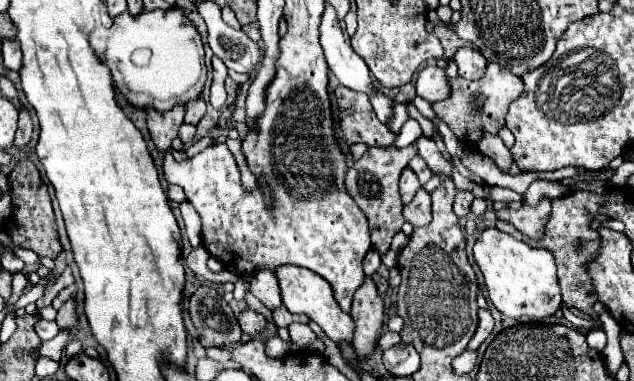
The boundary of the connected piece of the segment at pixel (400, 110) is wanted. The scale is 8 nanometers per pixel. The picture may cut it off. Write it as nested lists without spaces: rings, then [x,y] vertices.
[[[395,103],[395,119],[391,121],[391,131],[393,133],[399,133],[401,125],[409,119],[409,113],[407,113],[407,103]]]

